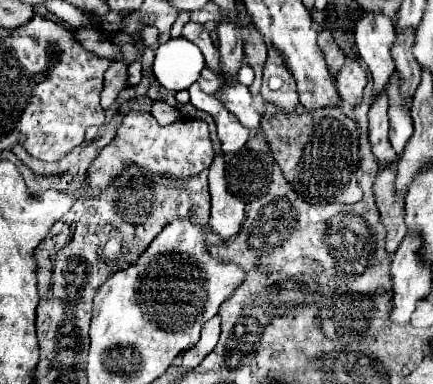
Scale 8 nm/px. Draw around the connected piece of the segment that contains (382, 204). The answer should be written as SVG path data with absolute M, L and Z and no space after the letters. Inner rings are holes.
M395 163L391 167L381 169L381 173L377 175L377 179L373 183L375 205L379 209L381 223L387 229L385 249L387 249L389 255L393 255L397 251L397 247L403 241L403 237L407 235L407 227L403 223L405 203L403 203L403 199L399 195L395 195L393 181L395 181Z

